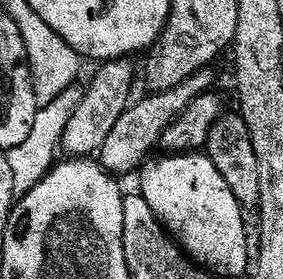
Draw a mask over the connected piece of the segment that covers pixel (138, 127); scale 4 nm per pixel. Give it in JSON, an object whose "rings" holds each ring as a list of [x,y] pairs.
{"rings":[[[212,68],[199,70],[194,72],[194,76],[182,80],[182,84],[174,88],[149,93],[147,95],[149,98],[144,98],[141,102],[133,101],[128,111],[118,120],[118,124],[114,124],[110,136],[106,136],[106,144],[102,144],[98,152],[100,165],[113,176],[128,174],[131,170],[139,171],[145,165],[149,155],[153,153],[151,150],[155,151],[159,147],[162,132],[166,132],[166,128],[170,128],[172,121],[182,116],[182,112],[186,112],[186,108],[190,108],[190,104],[194,104],[198,96],[209,93],[215,87],[212,86],[216,82],[214,71],[215,69]]]}

